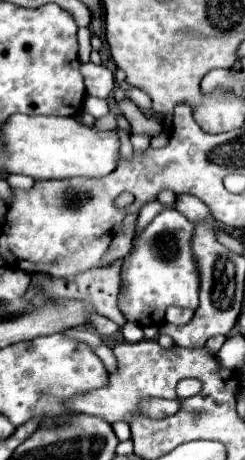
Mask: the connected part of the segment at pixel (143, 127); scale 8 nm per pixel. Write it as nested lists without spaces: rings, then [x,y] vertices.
[[[122,99],[122,101],[120,101],[120,111],[122,111],[122,115],[128,119],[128,123],[130,123],[130,127],[132,127],[132,133],[156,137],[156,135],[160,135],[162,129],[164,129],[158,119],[146,117],[130,99]]]

